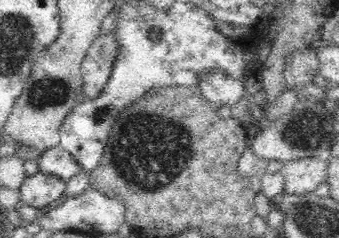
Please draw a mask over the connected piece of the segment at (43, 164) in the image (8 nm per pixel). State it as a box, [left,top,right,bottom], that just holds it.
[37,144,82,184]

